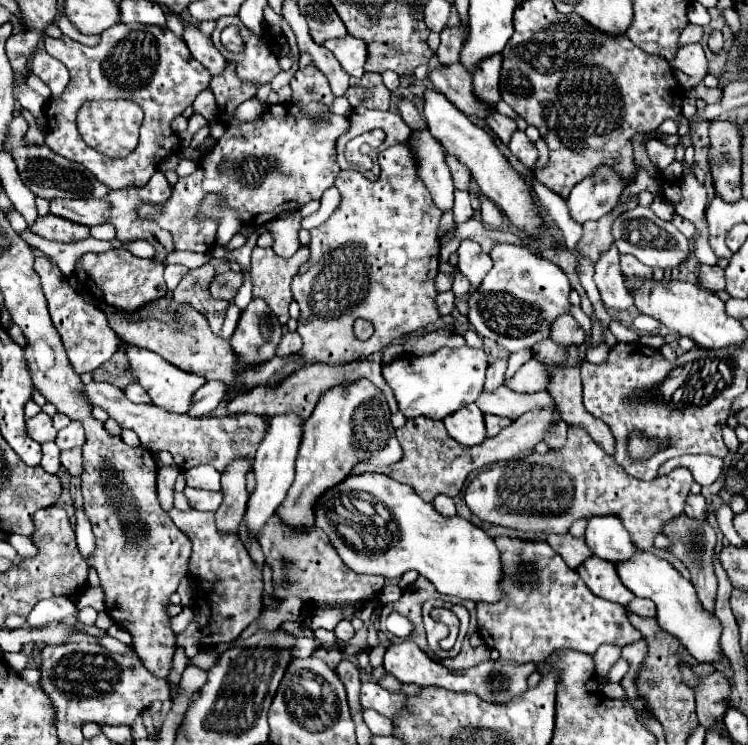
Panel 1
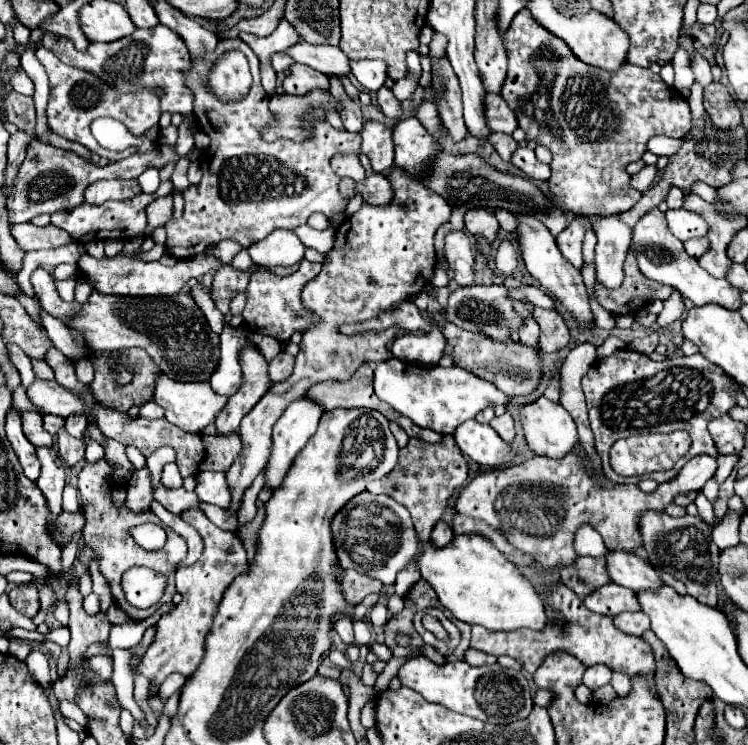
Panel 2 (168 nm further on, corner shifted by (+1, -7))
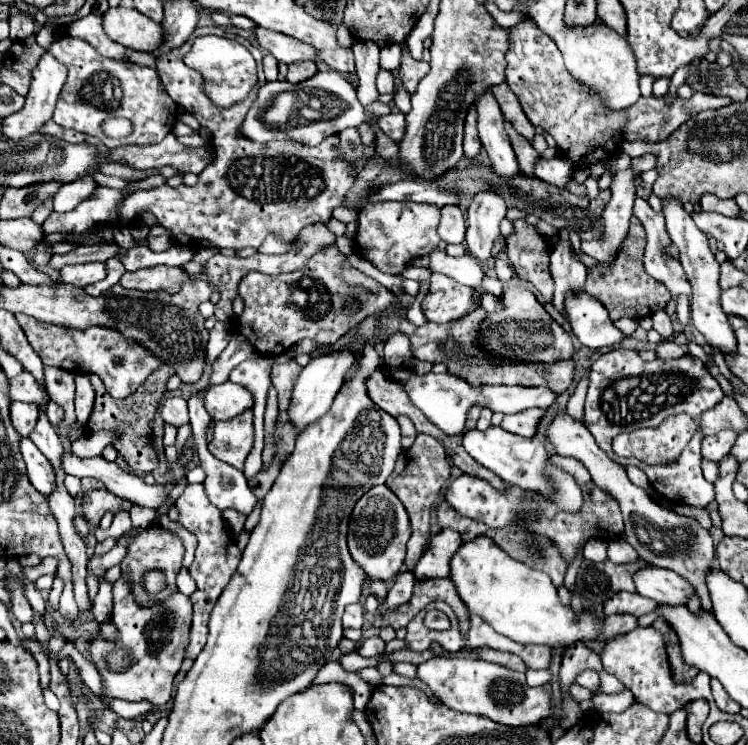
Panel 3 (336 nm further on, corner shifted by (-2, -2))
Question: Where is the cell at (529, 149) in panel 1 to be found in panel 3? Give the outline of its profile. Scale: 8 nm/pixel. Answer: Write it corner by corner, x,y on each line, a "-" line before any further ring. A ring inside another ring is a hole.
555,157
551,161
539,159
539,163
535,165
535,177
559,189
567,189
567,185
571,183
571,175
573,175
573,165
565,157

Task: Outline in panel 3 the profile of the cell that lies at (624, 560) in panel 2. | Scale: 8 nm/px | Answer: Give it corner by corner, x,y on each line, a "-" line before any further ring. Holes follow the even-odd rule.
643,567
635,573
637,591
643,597
657,601
659,605
687,605
695,595
693,585
669,569
659,567

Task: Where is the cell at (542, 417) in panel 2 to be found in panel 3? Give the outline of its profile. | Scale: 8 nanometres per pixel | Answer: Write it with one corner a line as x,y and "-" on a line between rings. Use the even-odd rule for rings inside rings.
567,413
555,417
555,421
551,423
551,427
547,431
547,439
551,441
551,445
555,447
555,451
559,455
571,455
571,457
583,461
583,465
589,469
589,473
593,477
593,483
597,483
603,491
611,493
619,501
621,513
625,519
623,539
639,553
639,557
655,567
671,569
671,571
679,573
681,577
689,579
689,583
697,589
701,607
707,613
713,613
711,599
707,595
707,585
705,585
705,573
711,567
711,561
715,557
713,539
711,539
709,531
699,527
699,523
695,523
695,519
687,519
683,515
673,513
671,509
663,509
661,505
657,505
643,489
639,489
637,485
633,485
629,481
625,469
619,463
611,461
599,449
599,445
595,443
595,439
587,431
587,427
579,421
573,421

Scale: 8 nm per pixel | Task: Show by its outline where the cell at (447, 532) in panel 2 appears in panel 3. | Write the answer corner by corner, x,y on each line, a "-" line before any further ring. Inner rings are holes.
441,531
435,537
431,537
423,557
419,559
415,567
417,579
439,579
439,577
451,577
451,559
455,551
463,545
463,539
457,531

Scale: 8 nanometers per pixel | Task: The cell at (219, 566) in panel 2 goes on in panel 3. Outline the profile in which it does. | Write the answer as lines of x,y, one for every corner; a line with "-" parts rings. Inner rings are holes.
187,485
183,495
177,499
175,503
177,511
179,511
179,523
183,523
195,537
197,537
197,549
195,549
195,561
193,565
189,567
189,573
191,577
195,579
197,583
197,591
191,595
193,601
193,627
191,627
191,643
187,647
187,655
185,657
191,657
195,659
201,649
205,647
207,643
207,623
209,623
209,615
211,615
211,609
213,605
217,603
219,595
223,593
225,585
229,583
231,575
237,571
237,565
241,561
241,551
239,547
233,543
231,535
225,531
225,521
221,517
221,511
207,499
207,493
203,489
203,485

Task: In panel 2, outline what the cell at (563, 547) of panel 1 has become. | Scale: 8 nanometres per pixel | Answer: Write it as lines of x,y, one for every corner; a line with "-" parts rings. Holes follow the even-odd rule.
580,556
568,566
560,566
560,578
580,598
596,590
600,584
610,582
608,574
604,572
604,558
592,558
592,556

